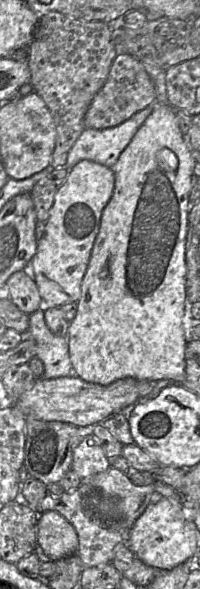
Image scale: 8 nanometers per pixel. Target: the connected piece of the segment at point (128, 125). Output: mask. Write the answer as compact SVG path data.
M149 105L115 127L99 130L84 129L69 150L65 167L70 170L81 160L90 160L113 168L120 154L152 110L153 105Z

